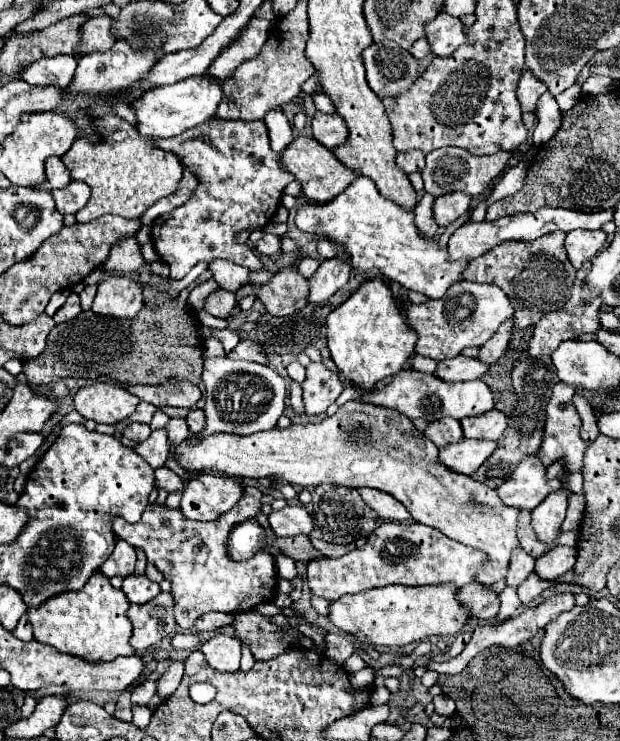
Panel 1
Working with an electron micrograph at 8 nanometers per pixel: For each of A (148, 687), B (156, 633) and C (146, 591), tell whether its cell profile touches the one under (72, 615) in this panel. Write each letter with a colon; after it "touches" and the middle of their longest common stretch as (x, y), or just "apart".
A: apart
B: touches (131, 629)
C: touches (125, 595)

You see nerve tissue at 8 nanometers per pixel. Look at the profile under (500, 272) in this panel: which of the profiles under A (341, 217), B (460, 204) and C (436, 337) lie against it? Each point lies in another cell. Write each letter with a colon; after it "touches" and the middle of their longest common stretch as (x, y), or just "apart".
A: touches (463, 271)
B: apart
C: touches (500, 287)

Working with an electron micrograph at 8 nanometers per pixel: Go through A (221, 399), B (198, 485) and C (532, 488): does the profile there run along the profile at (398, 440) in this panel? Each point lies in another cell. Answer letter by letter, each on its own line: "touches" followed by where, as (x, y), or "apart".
A: touches (237, 433)
B: touches (234, 476)
C: touches (504, 502)

